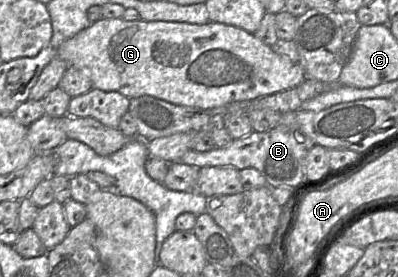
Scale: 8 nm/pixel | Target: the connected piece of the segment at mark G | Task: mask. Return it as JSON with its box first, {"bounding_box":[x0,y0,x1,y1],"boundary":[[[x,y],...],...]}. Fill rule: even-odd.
{"bounding_box":[56,18,306,109],"boundary":[[[102,18],[64,41],[56,52],[68,67],[83,71],[96,89],[119,92],[128,98],[148,95],[201,109],[258,99],[306,80],[299,63],[275,53],[254,34],[211,21],[189,24]]]}

